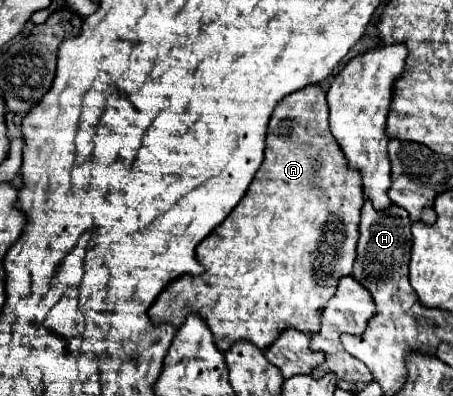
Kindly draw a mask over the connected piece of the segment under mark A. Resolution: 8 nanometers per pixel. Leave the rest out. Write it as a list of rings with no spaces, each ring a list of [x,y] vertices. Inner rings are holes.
[[[309,84],[301,90],[285,96],[275,106],[273,116],[269,120],[269,128],[267,128],[265,160],[263,160],[261,168],[257,170],[249,190],[245,192],[241,202],[233,208],[233,212],[197,246],[197,260],[205,266],[205,272],[201,276],[181,276],[181,278],[175,278],[173,282],[169,282],[169,286],[159,294],[159,298],[149,308],[149,316],[153,318],[153,322],[171,322],[173,326],[181,326],[181,322],[191,312],[199,312],[201,316],[205,316],[205,322],[213,332],[213,338],[215,338],[215,344],[219,350],[227,350],[237,340],[249,340],[257,348],[265,350],[265,346],[269,346],[269,342],[273,342],[273,338],[277,338],[277,334],[285,326],[293,326],[301,332],[317,332],[319,330],[319,318],[321,318],[327,302],[333,298],[339,278],[351,274],[351,268],[353,268],[353,262],[357,256],[355,246],[359,240],[359,210],[365,202],[363,186],[361,186],[361,172],[347,164],[347,158],[345,158],[343,150],[339,148],[337,140],[333,138],[333,134],[327,134],[327,116],[329,116],[329,110],[327,110],[327,100],[325,100],[325,90],[319,84]]]

